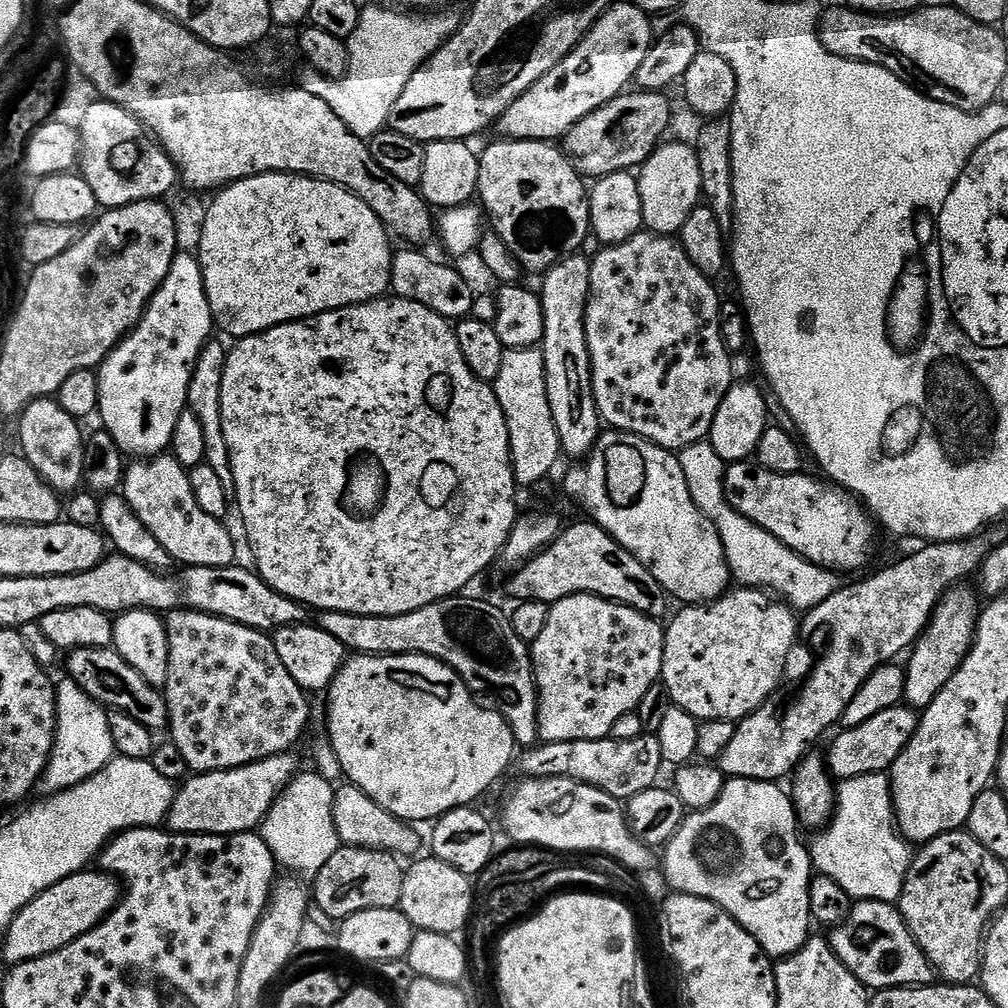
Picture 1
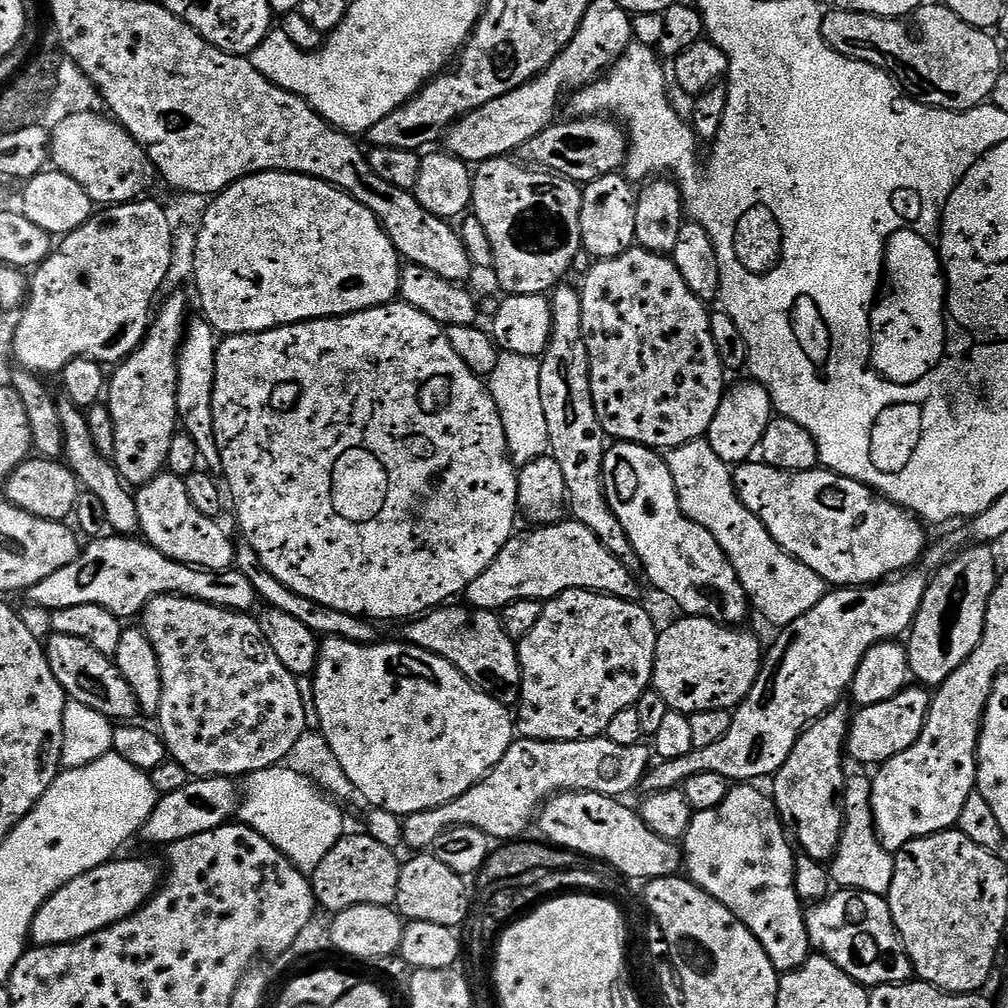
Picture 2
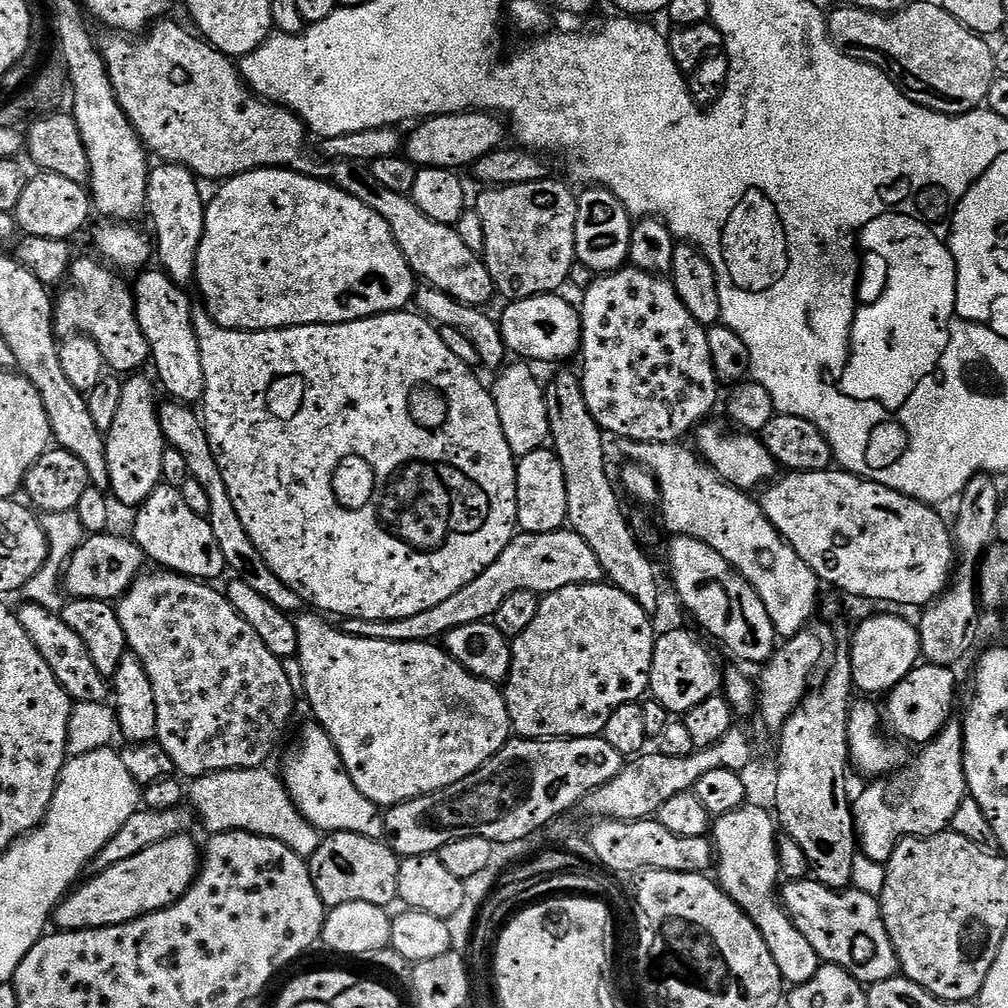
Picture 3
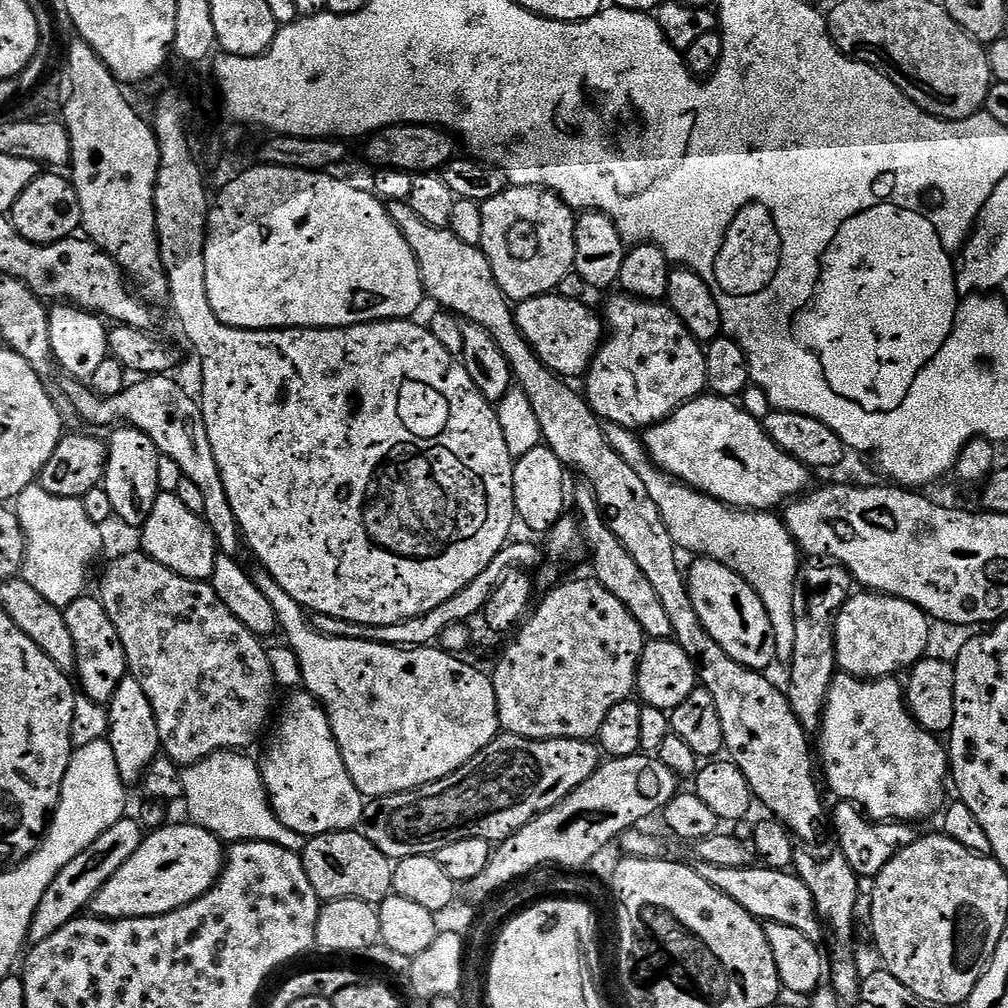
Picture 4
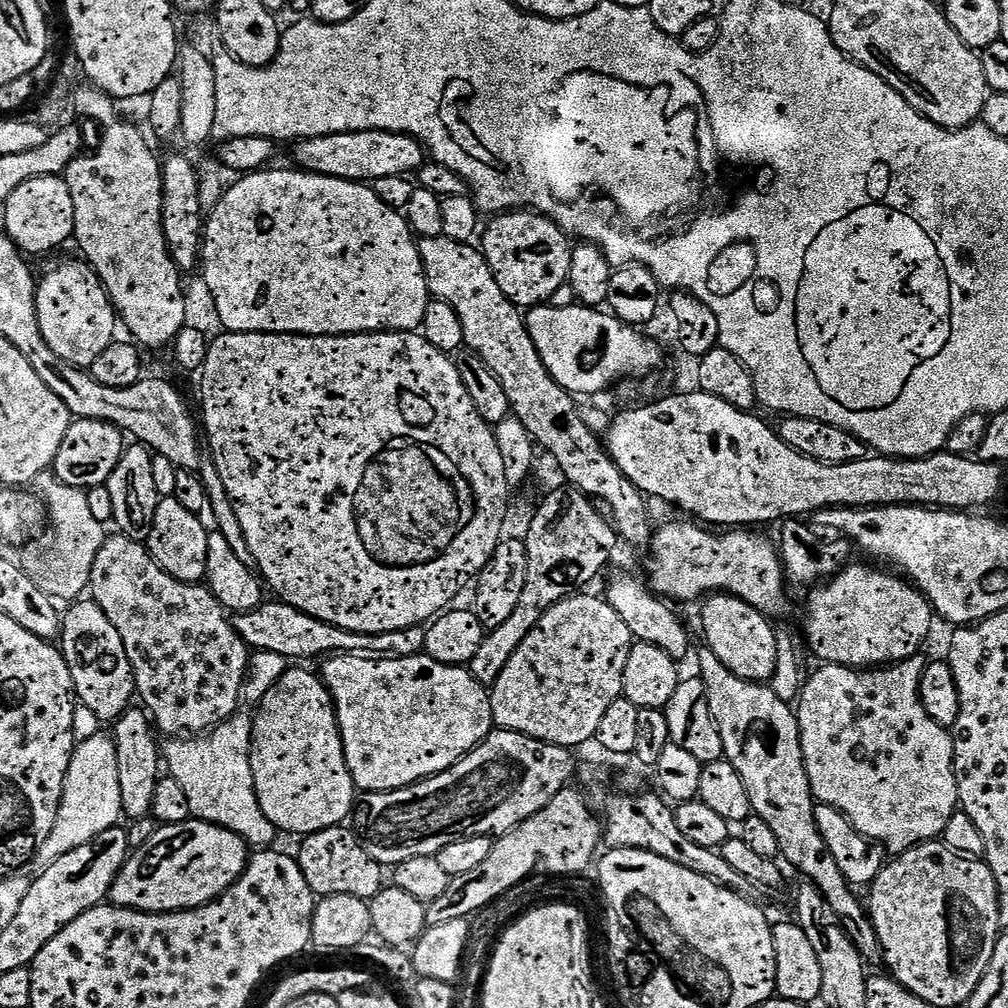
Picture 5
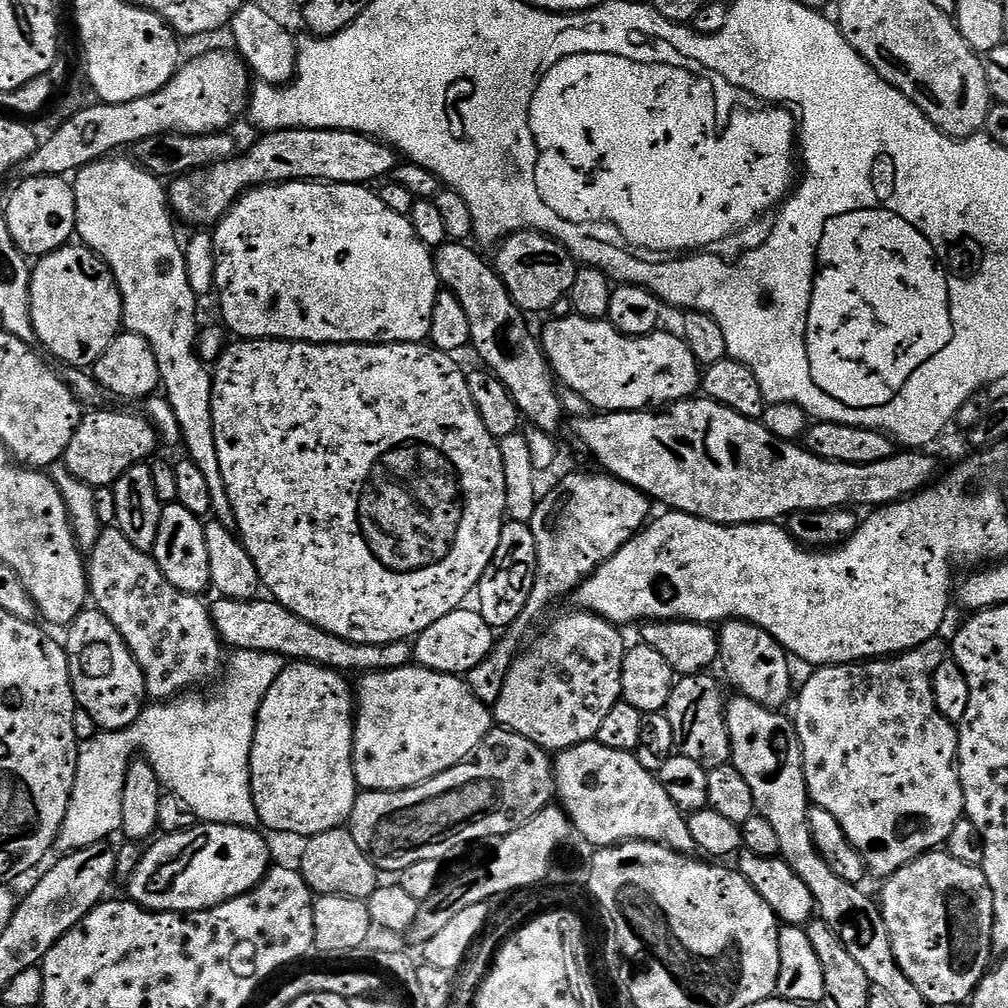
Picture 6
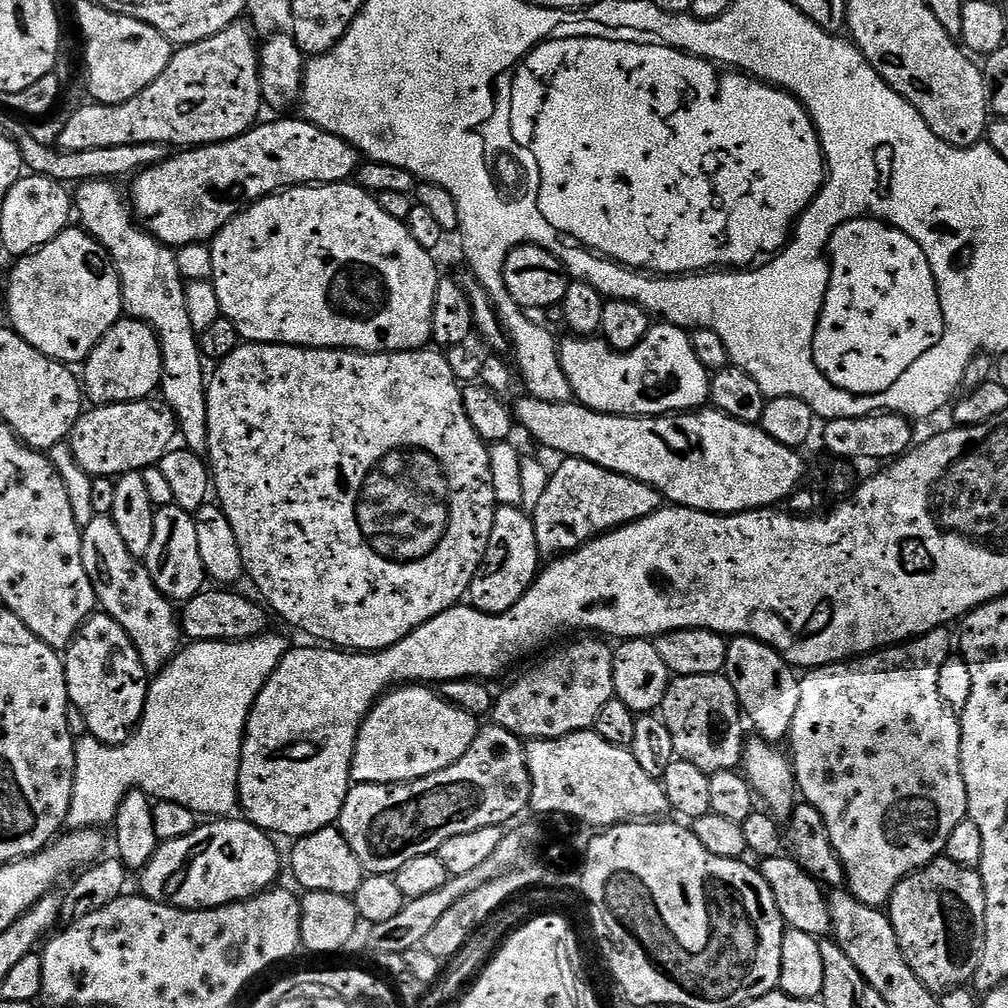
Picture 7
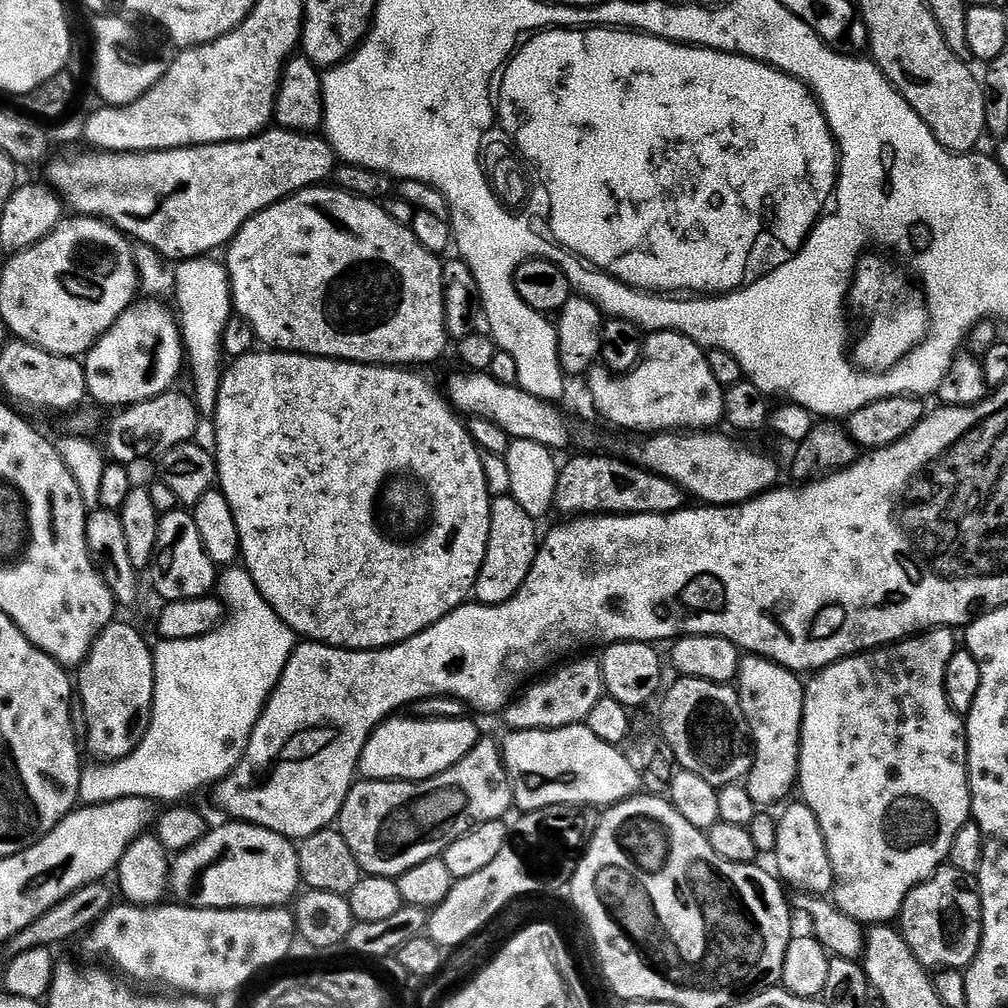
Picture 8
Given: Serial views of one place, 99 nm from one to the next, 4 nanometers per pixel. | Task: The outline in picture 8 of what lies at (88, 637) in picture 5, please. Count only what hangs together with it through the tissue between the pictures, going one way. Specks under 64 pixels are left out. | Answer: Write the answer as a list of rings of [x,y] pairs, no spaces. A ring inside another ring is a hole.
[[[113,622],[96,635],[90,654],[84,659],[78,669],[78,699],[86,706],[86,726],[88,739],[86,748],[93,752],[100,762],[121,760],[130,755],[144,740],[148,723],[152,717],[152,699],[154,698],[154,662],[153,649],[148,648],[144,636],[136,628],[128,624]]]

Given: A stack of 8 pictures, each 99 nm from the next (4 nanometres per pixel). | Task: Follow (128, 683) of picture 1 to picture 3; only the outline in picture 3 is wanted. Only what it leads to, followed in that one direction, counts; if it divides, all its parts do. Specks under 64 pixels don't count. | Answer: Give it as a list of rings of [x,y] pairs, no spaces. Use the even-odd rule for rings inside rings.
[[[24,602],[21,605],[21,608],[15,609],[18,622],[22,630],[26,630],[30,642],[38,646],[38,654],[46,658],[46,666],[54,670],[54,678],[58,678],[62,690],[66,690],[68,697],[78,704],[105,703],[110,696],[109,681],[100,673],[98,666],[94,666],[94,658],[90,658],[90,650],[86,650],[86,642],[82,642],[82,638],[78,638],[78,634],[74,634],[70,626],[66,626],[63,615],[46,610],[37,604]]]

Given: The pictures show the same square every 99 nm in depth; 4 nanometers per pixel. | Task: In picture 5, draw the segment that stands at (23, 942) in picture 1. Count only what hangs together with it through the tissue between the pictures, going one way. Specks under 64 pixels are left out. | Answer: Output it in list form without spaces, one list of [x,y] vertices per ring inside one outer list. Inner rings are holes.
[[[195,818],[181,824],[166,824],[157,827],[152,837],[141,848],[129,855],[124,869],[112,883],[110,900],[118,908],[135,908],[138,912],[183,912],[200,908],[220,899],[241,876],[250,861],[250,846],[238,834],[217,824]]]

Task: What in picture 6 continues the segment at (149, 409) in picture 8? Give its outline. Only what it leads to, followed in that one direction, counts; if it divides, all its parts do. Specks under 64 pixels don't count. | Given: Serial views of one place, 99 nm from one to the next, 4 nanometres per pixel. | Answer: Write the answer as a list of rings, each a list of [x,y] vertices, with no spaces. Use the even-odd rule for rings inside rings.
[[[92,410],[89,412],[92,412],[83,417],[81,419],[79,426],[74,430],[74,438],[70,438],[70,446],[68,449],[64,452],[62,457],[62,462],[68,467],[70,470],[70,474],[74,478],[78,478],[80,481],[83,482],[83,484],[87,484],[91,486],[93,489],[102,487],[104,485],[111,485],[115,480],[120,477],[121,474],[123,474],[124,471],[128,468],[133,468],[136,464],[139,464],[141,462],[147,461],[149,457],[153,455],[151,454],[152,451],[155,450],[156,444],[158,445],[158,437],[156,435],[156,430],[152,426],[152,421],[145,418],[143,415],[135,416],[132,412],[96,412],[100,410]]]

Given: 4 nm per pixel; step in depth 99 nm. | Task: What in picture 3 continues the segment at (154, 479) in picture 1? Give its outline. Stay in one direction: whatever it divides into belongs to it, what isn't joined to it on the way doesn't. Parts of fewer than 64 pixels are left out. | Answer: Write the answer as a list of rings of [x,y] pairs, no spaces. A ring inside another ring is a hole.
[[[161,483],[146,498],[144,504],[135,509],[136,525],[130,531],[131,539],[144,551],[145,557],[161,569],[177,572],[180,576],[191,576],[193,580],[216,582],[226,569],[222,558],[222,549],[218,546],[214,533],[207,519],[194,510],[182,499],[178,488],[171,488]]]

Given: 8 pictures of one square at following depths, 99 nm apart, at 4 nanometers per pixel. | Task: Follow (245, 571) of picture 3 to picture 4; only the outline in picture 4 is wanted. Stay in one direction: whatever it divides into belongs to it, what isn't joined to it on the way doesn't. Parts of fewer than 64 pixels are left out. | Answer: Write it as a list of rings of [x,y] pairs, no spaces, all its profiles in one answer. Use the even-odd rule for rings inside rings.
[[[168,374],[140,378],[113,396],[99,396],[83,380],[65,379],[62,387],[85,425],[97,424],[100,428],[108,429],[113,426],[137,428],[150,437],[161,456],[174,458],[184,472],[185,479],[194,482],[202,493],[205,503],[203,518],[215,534],[217,549],[225,556],[239,557],[240,548],[242,552],[240,527],[226,496],[221,472],[217,470],[199,401],[193,393],[191,395],[178,381],[172,379],[176,378]]]

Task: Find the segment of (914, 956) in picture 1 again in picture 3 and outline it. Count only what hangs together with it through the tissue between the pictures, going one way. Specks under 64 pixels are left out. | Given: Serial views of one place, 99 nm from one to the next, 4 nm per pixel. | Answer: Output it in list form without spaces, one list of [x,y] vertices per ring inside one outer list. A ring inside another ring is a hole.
[[[811,878],[787,881],[778,895],[794,926],[814,946],[823,963],[846,970],[865,986],[888,980],[900,972],[898,954],[890,942],[890,934],[886,934],[877,897],[862,894],[851,886],[843,890],[828,888]]]

